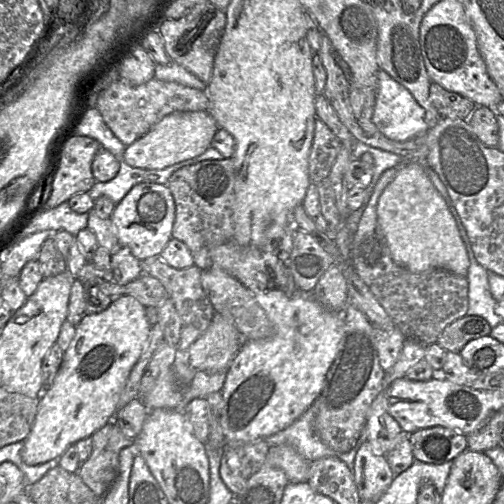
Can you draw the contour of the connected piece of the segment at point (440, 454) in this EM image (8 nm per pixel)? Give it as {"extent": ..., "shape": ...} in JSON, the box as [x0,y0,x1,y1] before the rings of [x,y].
{"extent":[409,426,468,464],"shape":[[[442,426],[410,433],[409,443],[415,460],[430,464],[452,461],[468,448],[466,435]]]}

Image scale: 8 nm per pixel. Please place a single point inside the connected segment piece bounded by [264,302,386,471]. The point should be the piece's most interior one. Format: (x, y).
(331, 426)

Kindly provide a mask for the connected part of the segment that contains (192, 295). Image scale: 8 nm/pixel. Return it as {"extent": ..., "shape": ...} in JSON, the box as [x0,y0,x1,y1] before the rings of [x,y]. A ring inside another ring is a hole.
{"extent":[78,257,216,352],"shape":[[[153,257],[141,262],[141,271],[143,273],[137,279],[128,284],[119,285],[114,280],[112,270],[99,270],[91,263],[86,263],[81,268],[78,279],[83,283],[97,285],[102,292],[111,298],[130,295],[145,307],[157,308],[171,299],[182,324],[177,350],[187,352],[192,343],[208,328],[216,313],[201,285],[202,270],[195,265],[184,269],[176,269],[169,266],[160,257]]]}

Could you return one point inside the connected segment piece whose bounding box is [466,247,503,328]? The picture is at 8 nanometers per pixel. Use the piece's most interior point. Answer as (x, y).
(480, 300)

